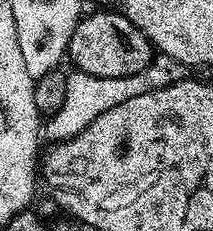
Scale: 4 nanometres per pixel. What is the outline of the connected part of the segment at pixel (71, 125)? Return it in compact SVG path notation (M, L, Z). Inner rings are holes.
M155 53L154 58L140 72L132 76L96 77L83 70L72 70L66 74L67 95L64 96L64 105L60 111L49 117L45 123L44 134L49 141L66 141L78 135L96 117L102 115L118 104L124 104L135 96L142 96L148 91L159 90L168 84L182 82L188 76L188 68L182 62L167 54Z

